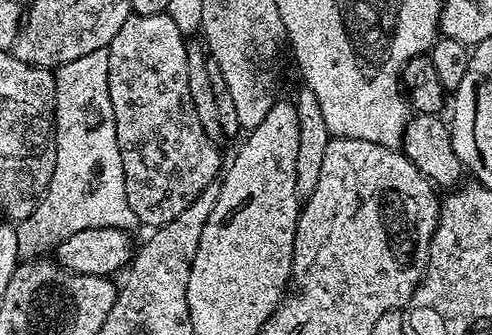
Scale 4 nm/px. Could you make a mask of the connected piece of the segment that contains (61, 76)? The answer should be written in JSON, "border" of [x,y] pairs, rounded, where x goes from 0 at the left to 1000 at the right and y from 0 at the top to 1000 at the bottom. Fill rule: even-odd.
{"border":[[[220,149],[177,158],[177,170],[152,170],[152,182],[114,203],[112,516],[75,621],[33,669],[35,755],[45,776],[65,776],[98,737],[114,740],[144,696],[161,696],[161,684],[240,678],[262,696],[280,675],[266,612],[258,612],[250,469],[242,469],[234,337],[226,325],[226,278],[217,278],[220,167]]]}

